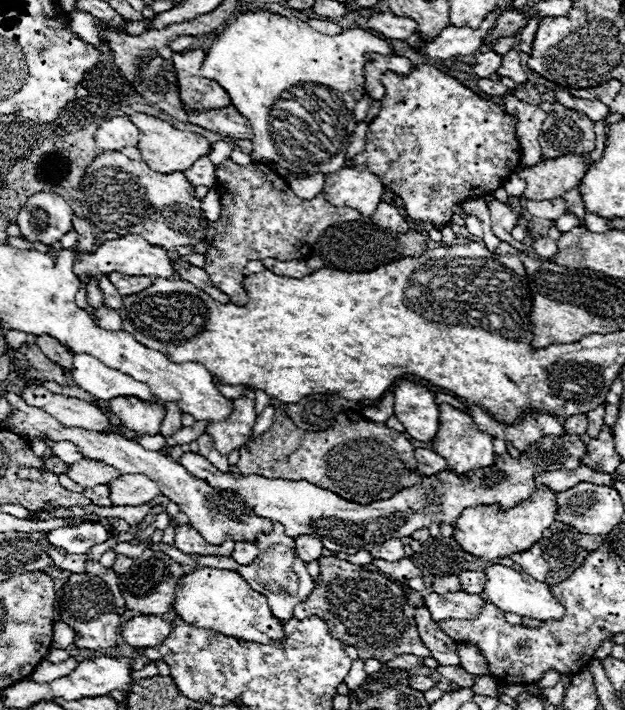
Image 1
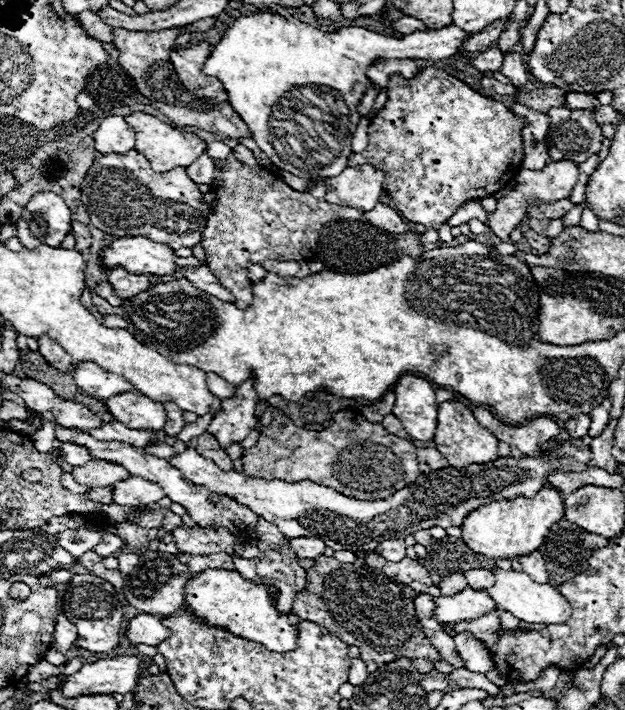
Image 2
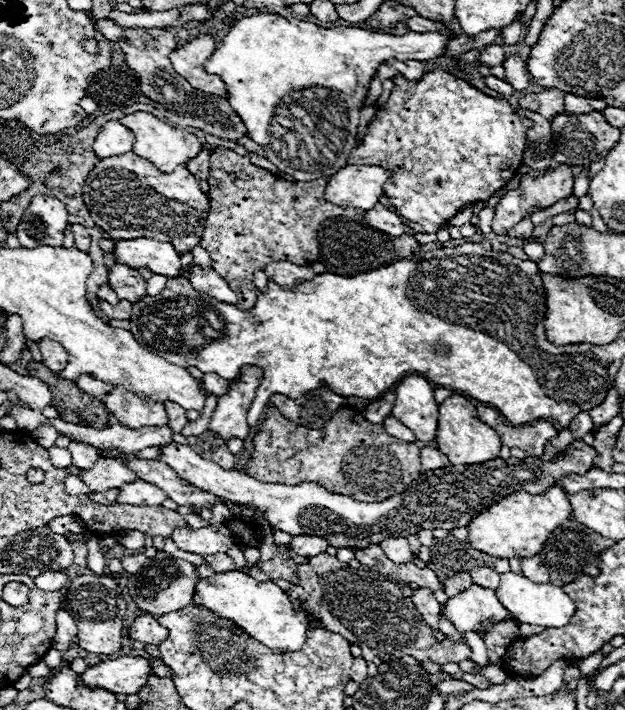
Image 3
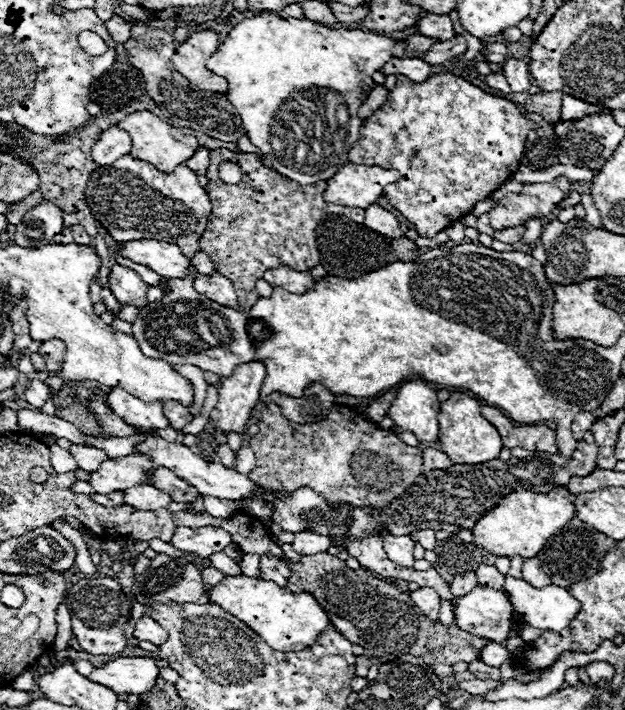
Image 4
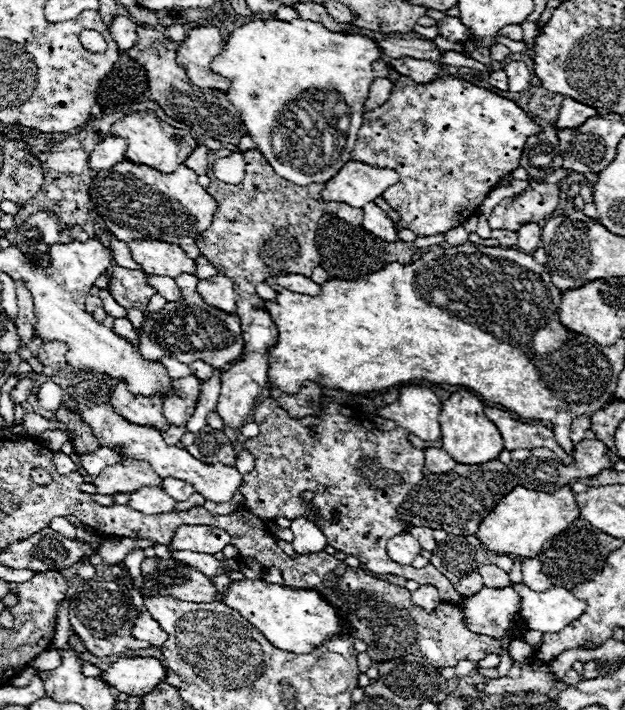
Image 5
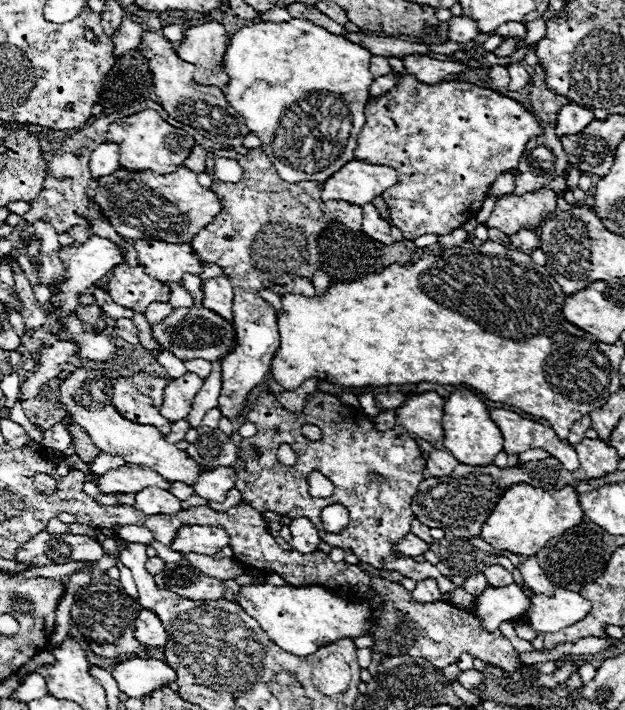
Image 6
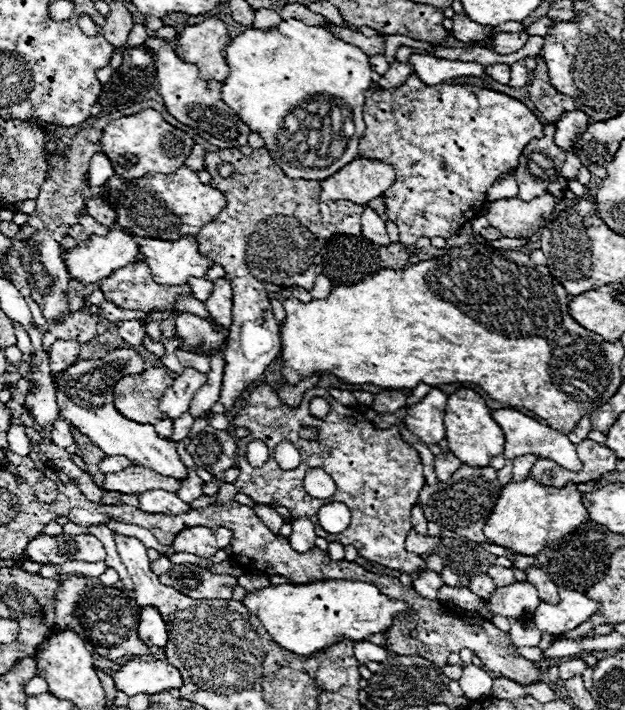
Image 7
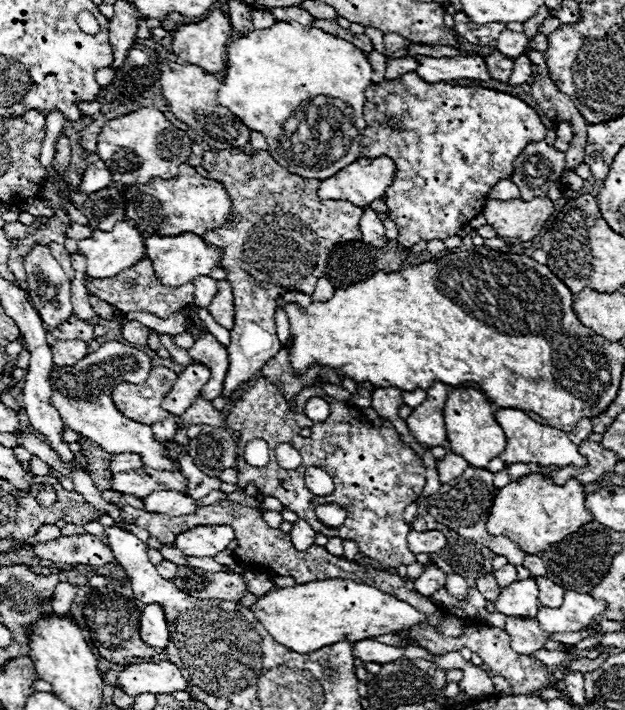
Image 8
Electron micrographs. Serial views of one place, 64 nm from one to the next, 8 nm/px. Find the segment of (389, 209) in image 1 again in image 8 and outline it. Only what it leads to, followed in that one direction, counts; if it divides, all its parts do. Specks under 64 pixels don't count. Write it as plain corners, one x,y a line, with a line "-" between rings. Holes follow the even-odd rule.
364,210
364,216
360,220
360,230
362,230
362,242
374,246
374,248
384,248
386,246
386,234
382,220
376,216
374,210

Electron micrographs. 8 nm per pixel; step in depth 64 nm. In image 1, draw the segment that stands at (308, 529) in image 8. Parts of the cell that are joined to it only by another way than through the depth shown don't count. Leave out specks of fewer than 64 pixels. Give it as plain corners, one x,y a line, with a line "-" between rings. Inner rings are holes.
298,536
298,538
294,538
294,550
304,562
312,562
322,556
324,546
320,540
316,540
312,536

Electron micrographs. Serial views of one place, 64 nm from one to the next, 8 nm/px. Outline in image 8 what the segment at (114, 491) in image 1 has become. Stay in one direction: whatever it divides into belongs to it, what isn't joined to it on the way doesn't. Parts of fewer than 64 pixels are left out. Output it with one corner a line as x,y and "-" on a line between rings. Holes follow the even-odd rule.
174,490
152,492
150,496
146,496
142,500
144,500
144,510
156,512
156,514
168,514
168,516
192,514
192,510
198,508
194,498
188,498
186,494
174,492

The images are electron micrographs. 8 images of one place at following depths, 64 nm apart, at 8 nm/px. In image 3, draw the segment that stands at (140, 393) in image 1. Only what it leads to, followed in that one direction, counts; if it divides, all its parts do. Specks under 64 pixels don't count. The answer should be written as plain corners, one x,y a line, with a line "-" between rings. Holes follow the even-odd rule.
80,376
76,380
76,384
80,386
80,390
92,394
92,396
100,396
100,394
108,394
112,390
112,384
104,384
92,376

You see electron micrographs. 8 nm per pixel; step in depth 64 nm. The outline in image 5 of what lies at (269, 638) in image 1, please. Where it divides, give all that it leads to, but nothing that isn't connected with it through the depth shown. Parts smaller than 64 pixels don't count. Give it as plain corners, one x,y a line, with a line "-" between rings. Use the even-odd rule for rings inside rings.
246,578
242,582
232,582
220,600
248,618
268,638
268,642
272,642
272,646
294,654
308,654
324,640
350,632
346,618
342,618
336,606
328,604
318,590
292,590
288,586

